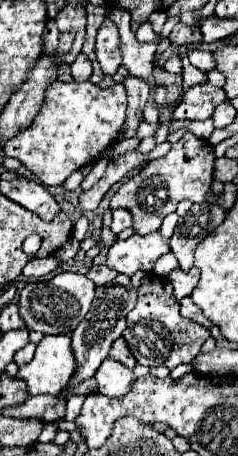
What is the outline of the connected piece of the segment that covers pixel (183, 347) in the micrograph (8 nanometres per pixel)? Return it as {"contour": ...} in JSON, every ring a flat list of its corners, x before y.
{"contour":[[146,274,138,288,138,302,128,312,126,330,122,332,122,336,138,364,148,368,164,364,172,370,178,364,188,364,200,352,202,344,210,336,210,330,180,316,178,302,174,298,174,290,168,278]]}

